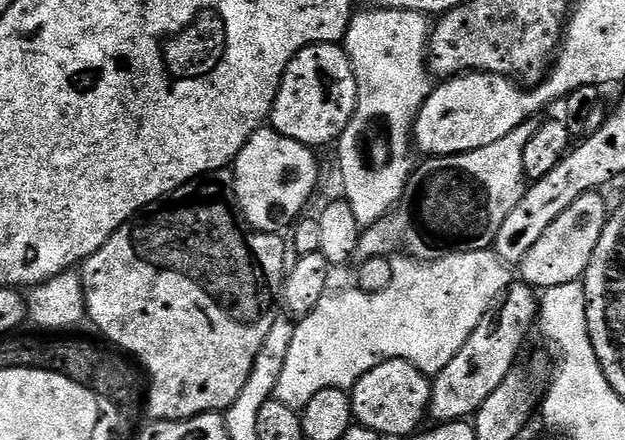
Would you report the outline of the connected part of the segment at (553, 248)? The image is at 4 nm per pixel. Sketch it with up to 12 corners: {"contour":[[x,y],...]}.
{"contour":[[580,195],[524,255],[535,291],[582,281],[608,220]]}

